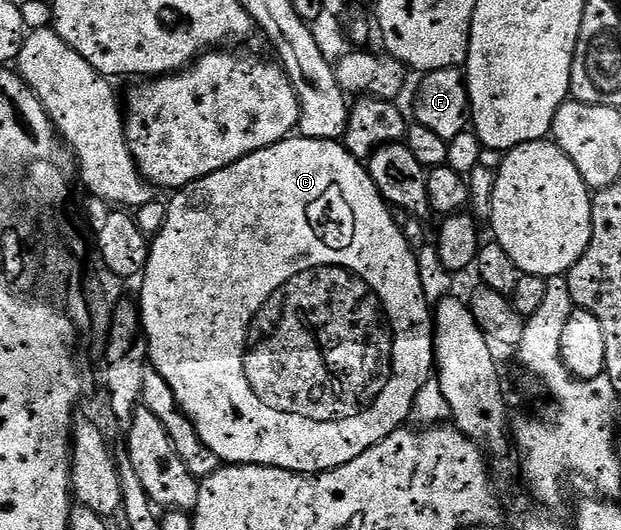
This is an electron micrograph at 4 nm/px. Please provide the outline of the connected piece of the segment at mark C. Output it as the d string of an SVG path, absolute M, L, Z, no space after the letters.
M289 135L270 147L259 149L242 159L238 159L232 165L222 167L197 181L191 181L183 189L173 192L171 197L172 201L167 202L168 222L164 224L160 233L151 238L148 262L144 268L142 280L139 282L139 284L141 283L140 301L138 300L140 323L144 326L144 336L148 338L148 356L151 368L155 372L157 369L164 376L165 381L172 388L173 395L171 394L171 396L174 398L175 404L179 406L184 416L191 421L201 443L221 463L229 465L268 465L272 469L282 469L290 473L305 475L326 473L329 469L345 468L351 461L358 459L358 455L362 455L366 451L370 451L370 447L382 443L382 439L386 439L391 433L396 432L411 418L414 399L418 395L418 391L429 384L434 373L434 345L430 340L430 330L433 328L434 321L430 316L430 309L428 313L430 302L425 297L423 283L420 282L420 262L413 246L409 245L404 237L403 228L398 224L398 221L396 225L395 219L392 218L393 210L389 203L382 198L381 193L376 189L375 183L369 177L369 170L357 158L353 157L339 140L319 141L313 137Z

